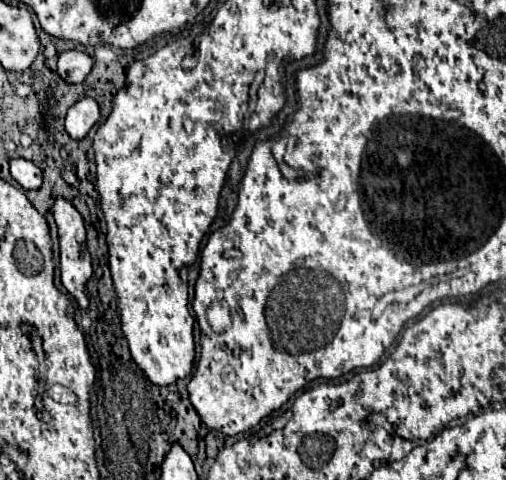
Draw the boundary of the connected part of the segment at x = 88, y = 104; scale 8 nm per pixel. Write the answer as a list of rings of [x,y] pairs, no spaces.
[[[83,97],[69,109],[65,117],[65,129],[73,139],[81,141],[91,131],[91,127],[99,121],[99,117],[101,113],[97,101],[91,97]]]

